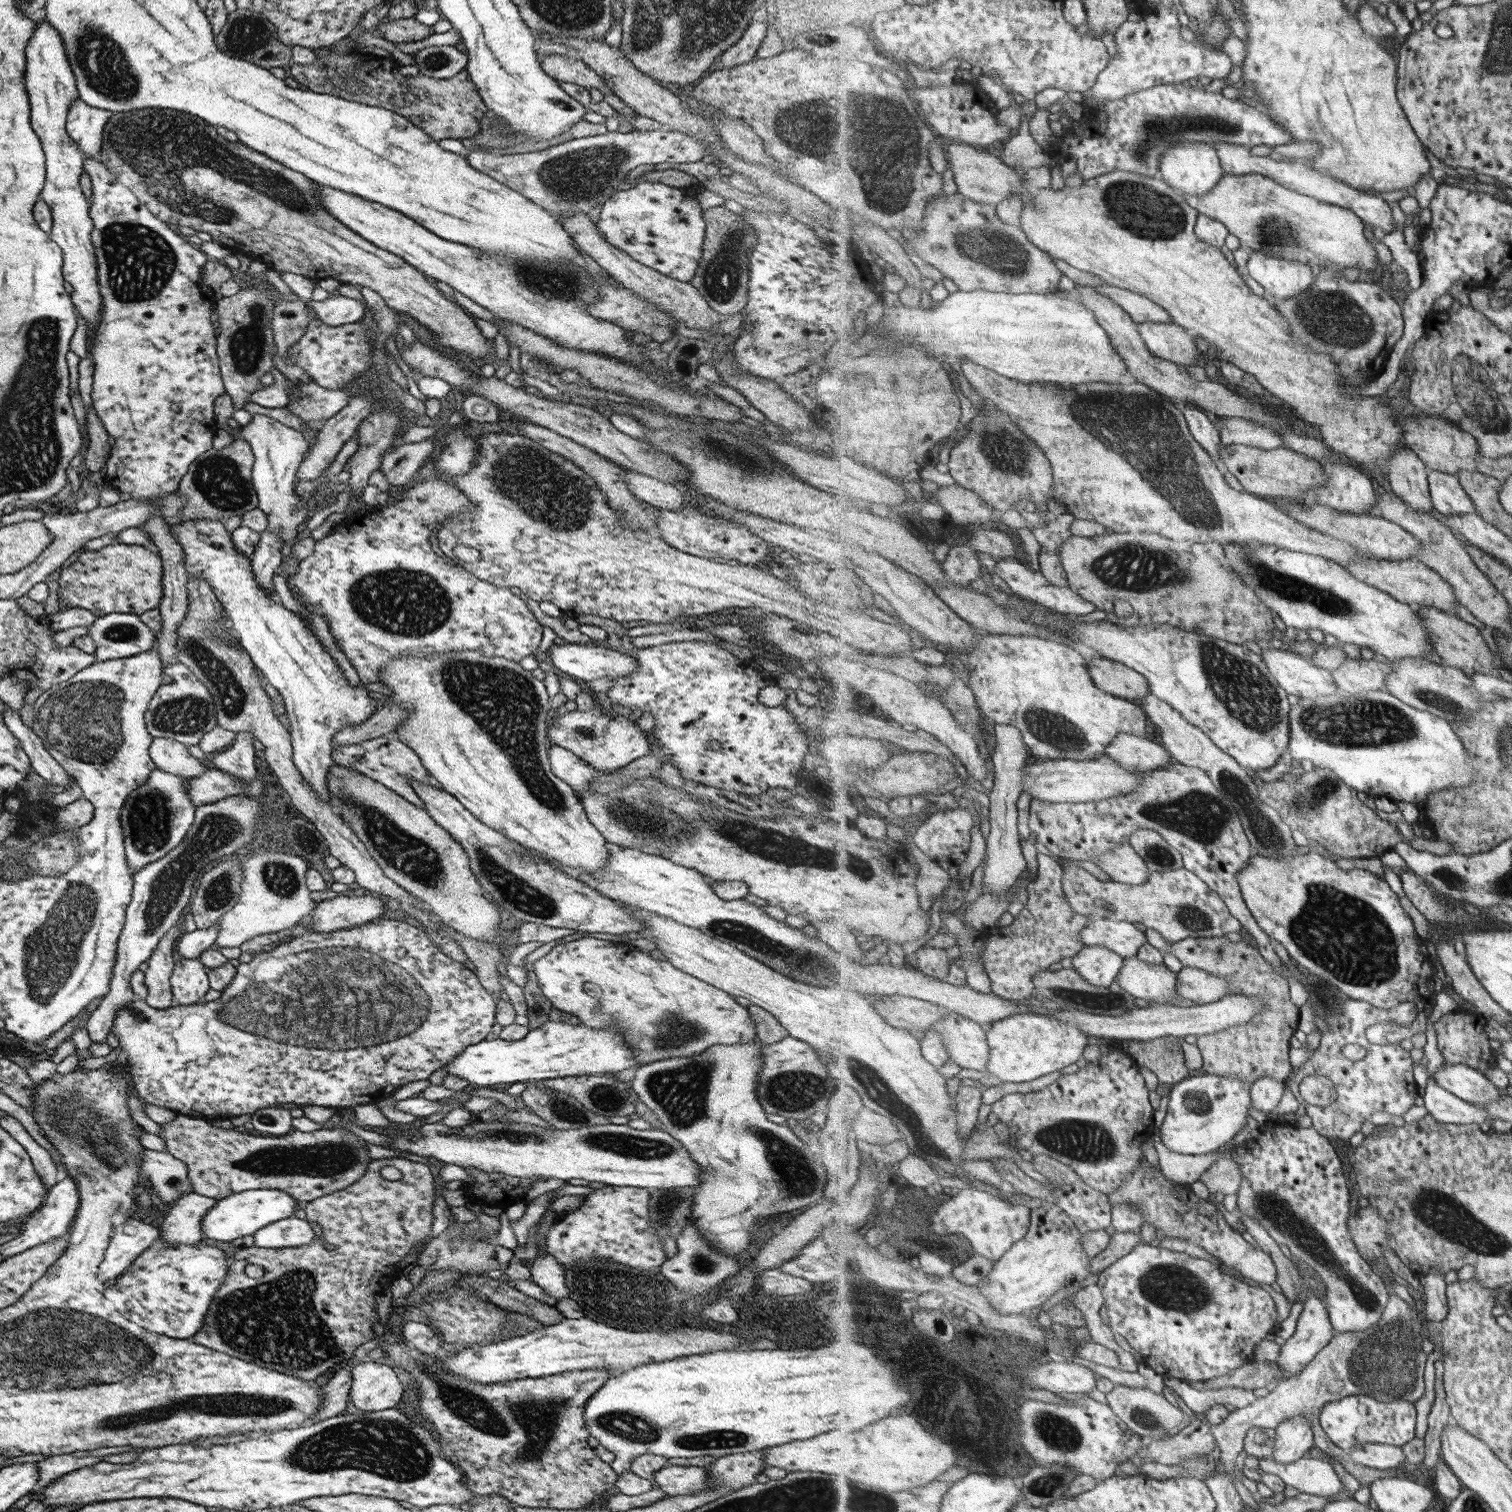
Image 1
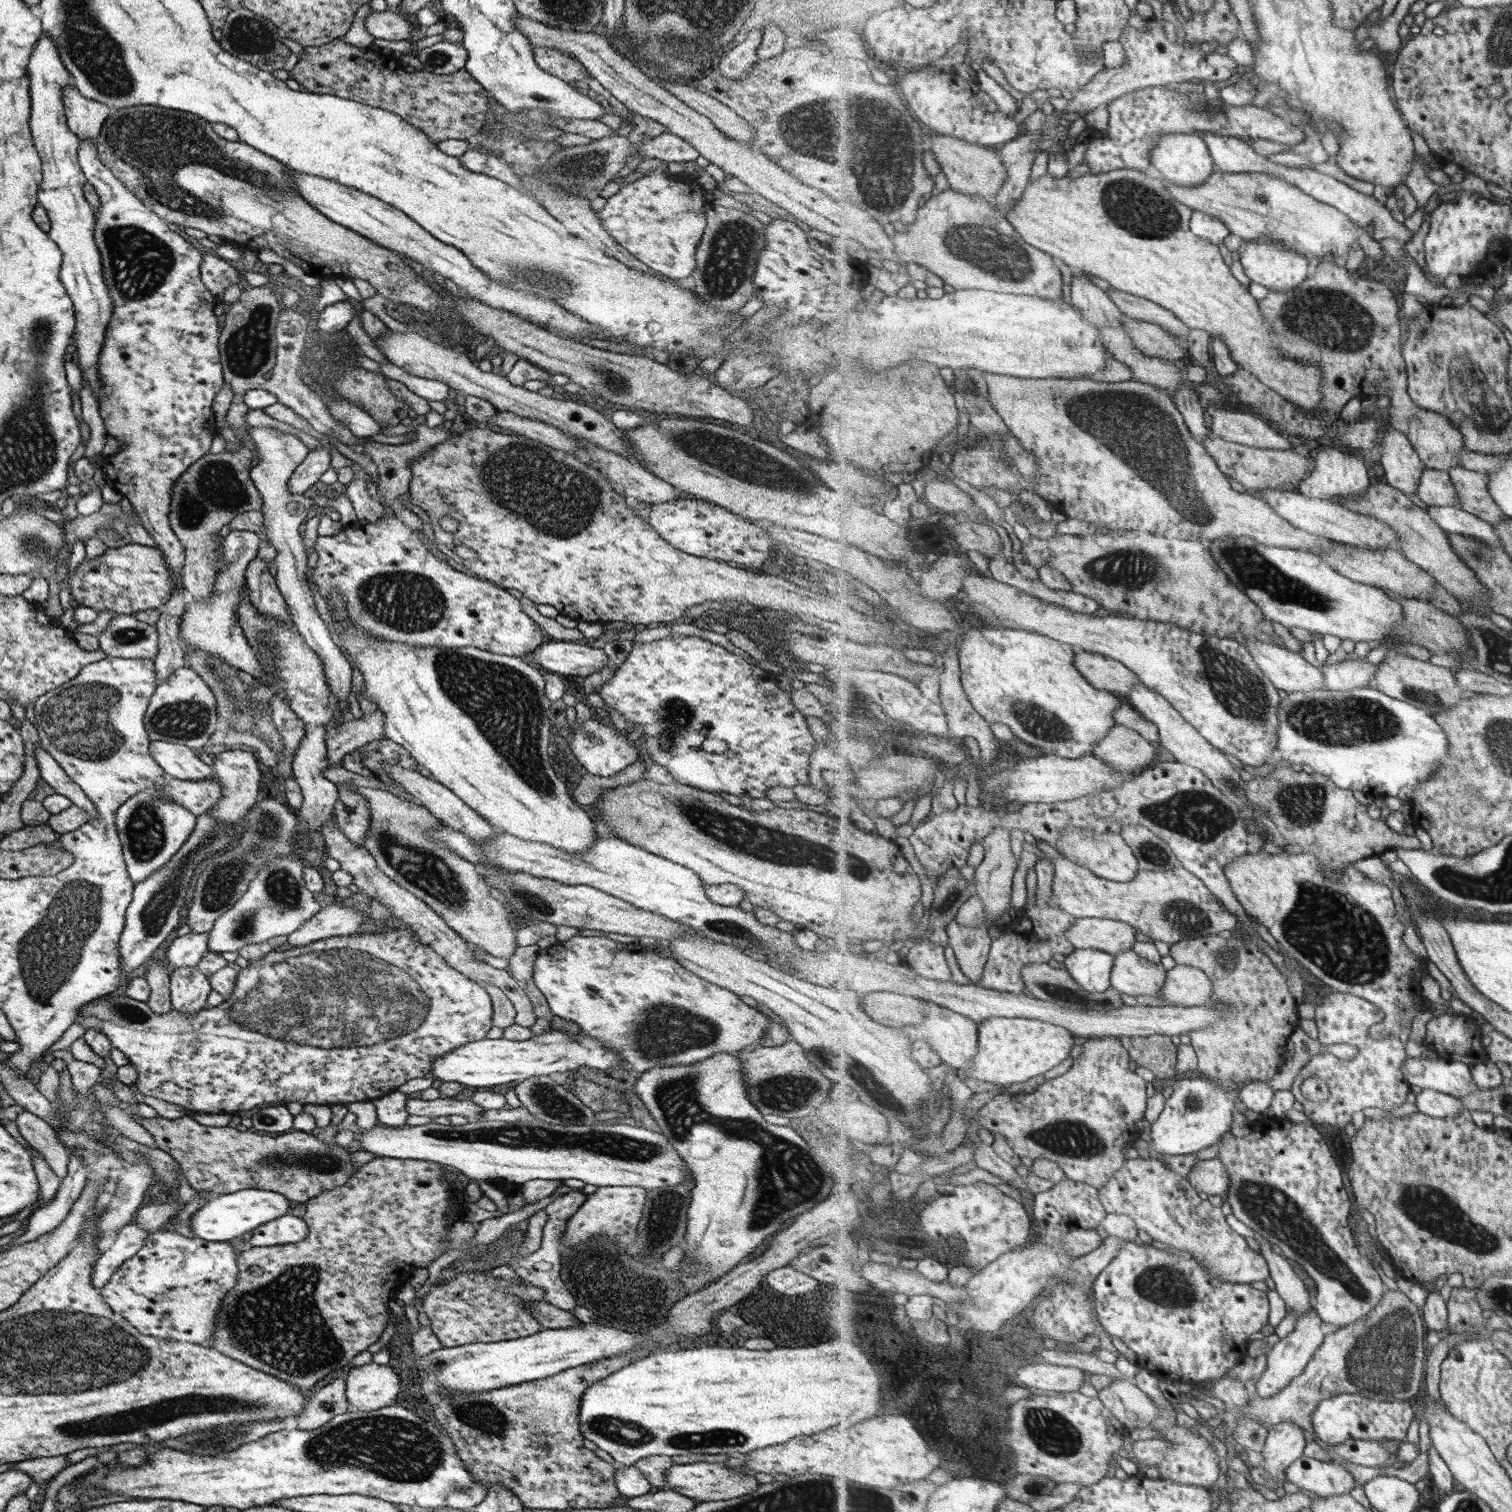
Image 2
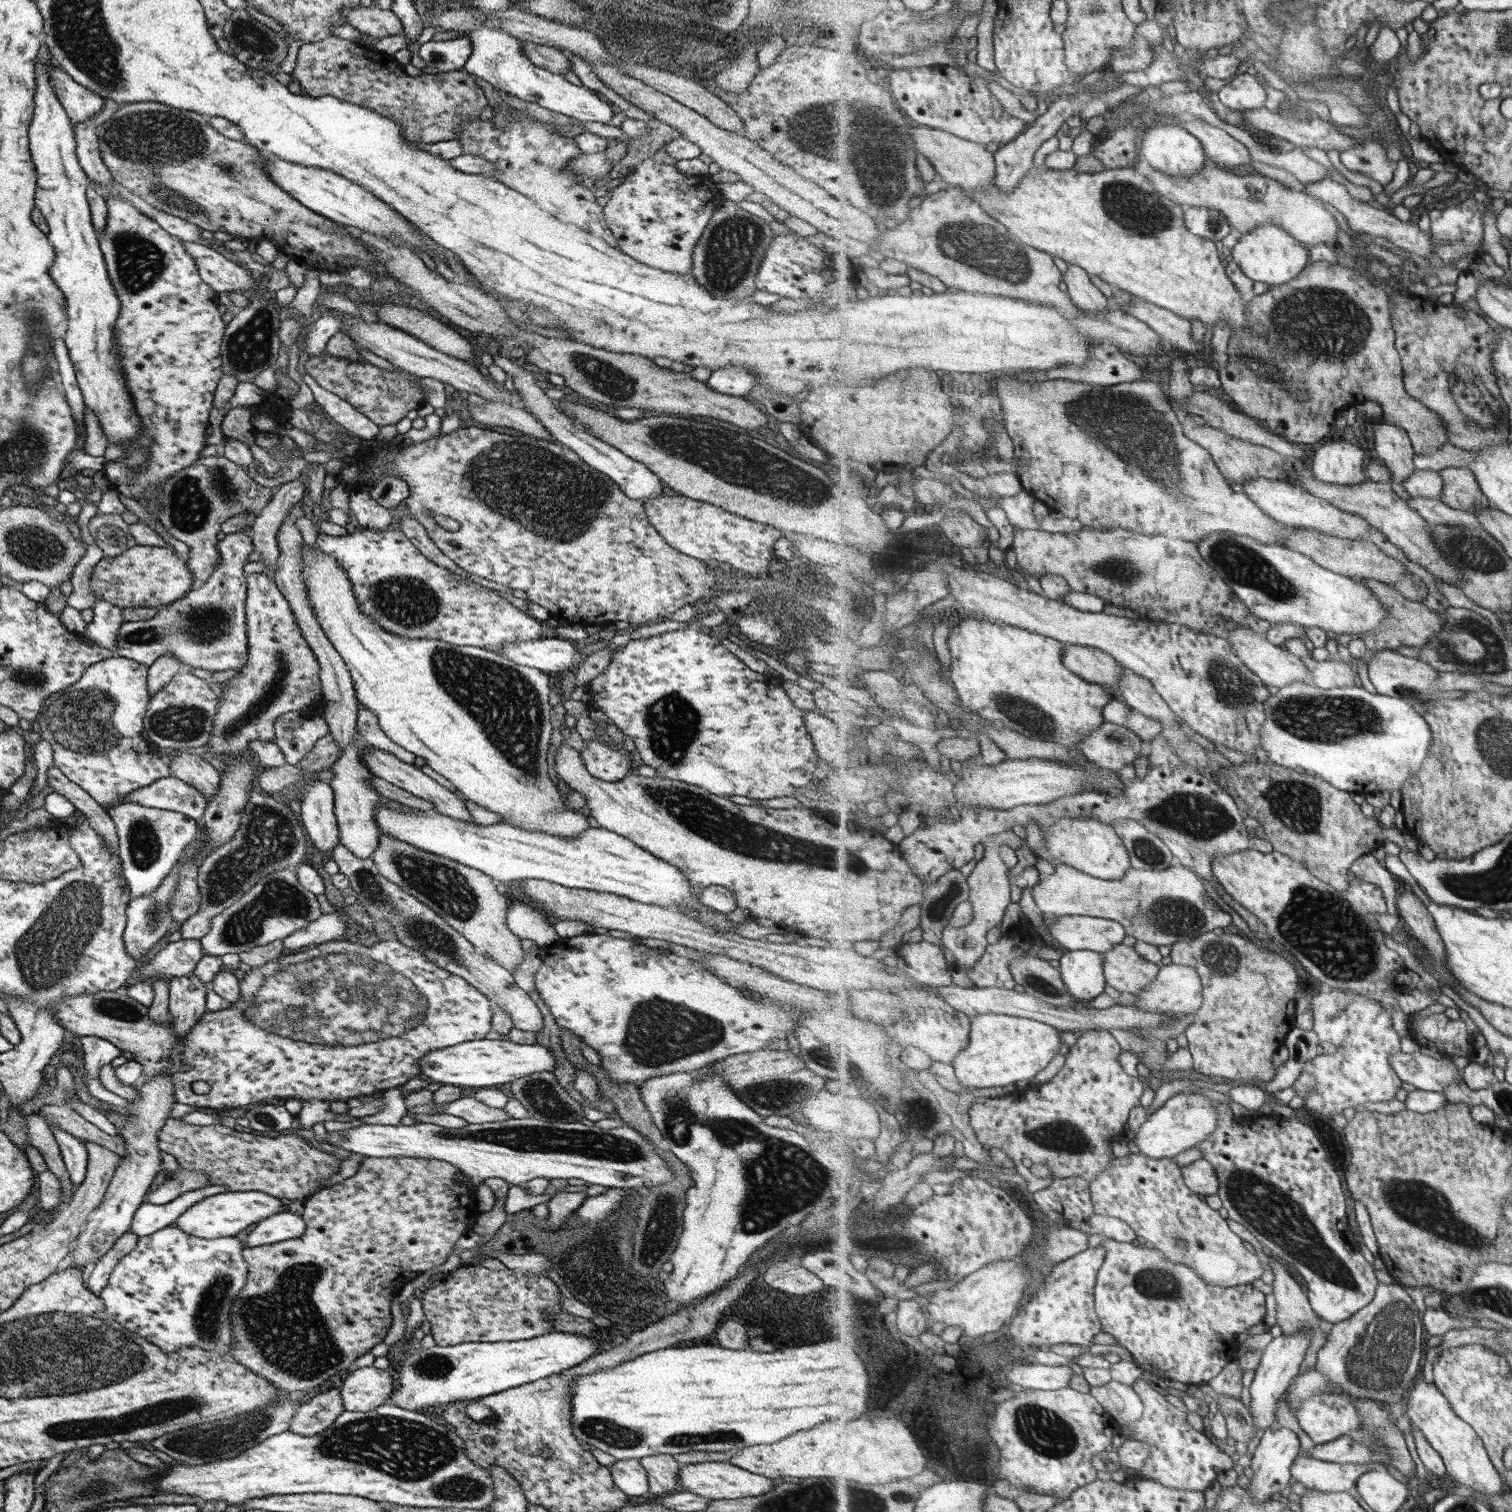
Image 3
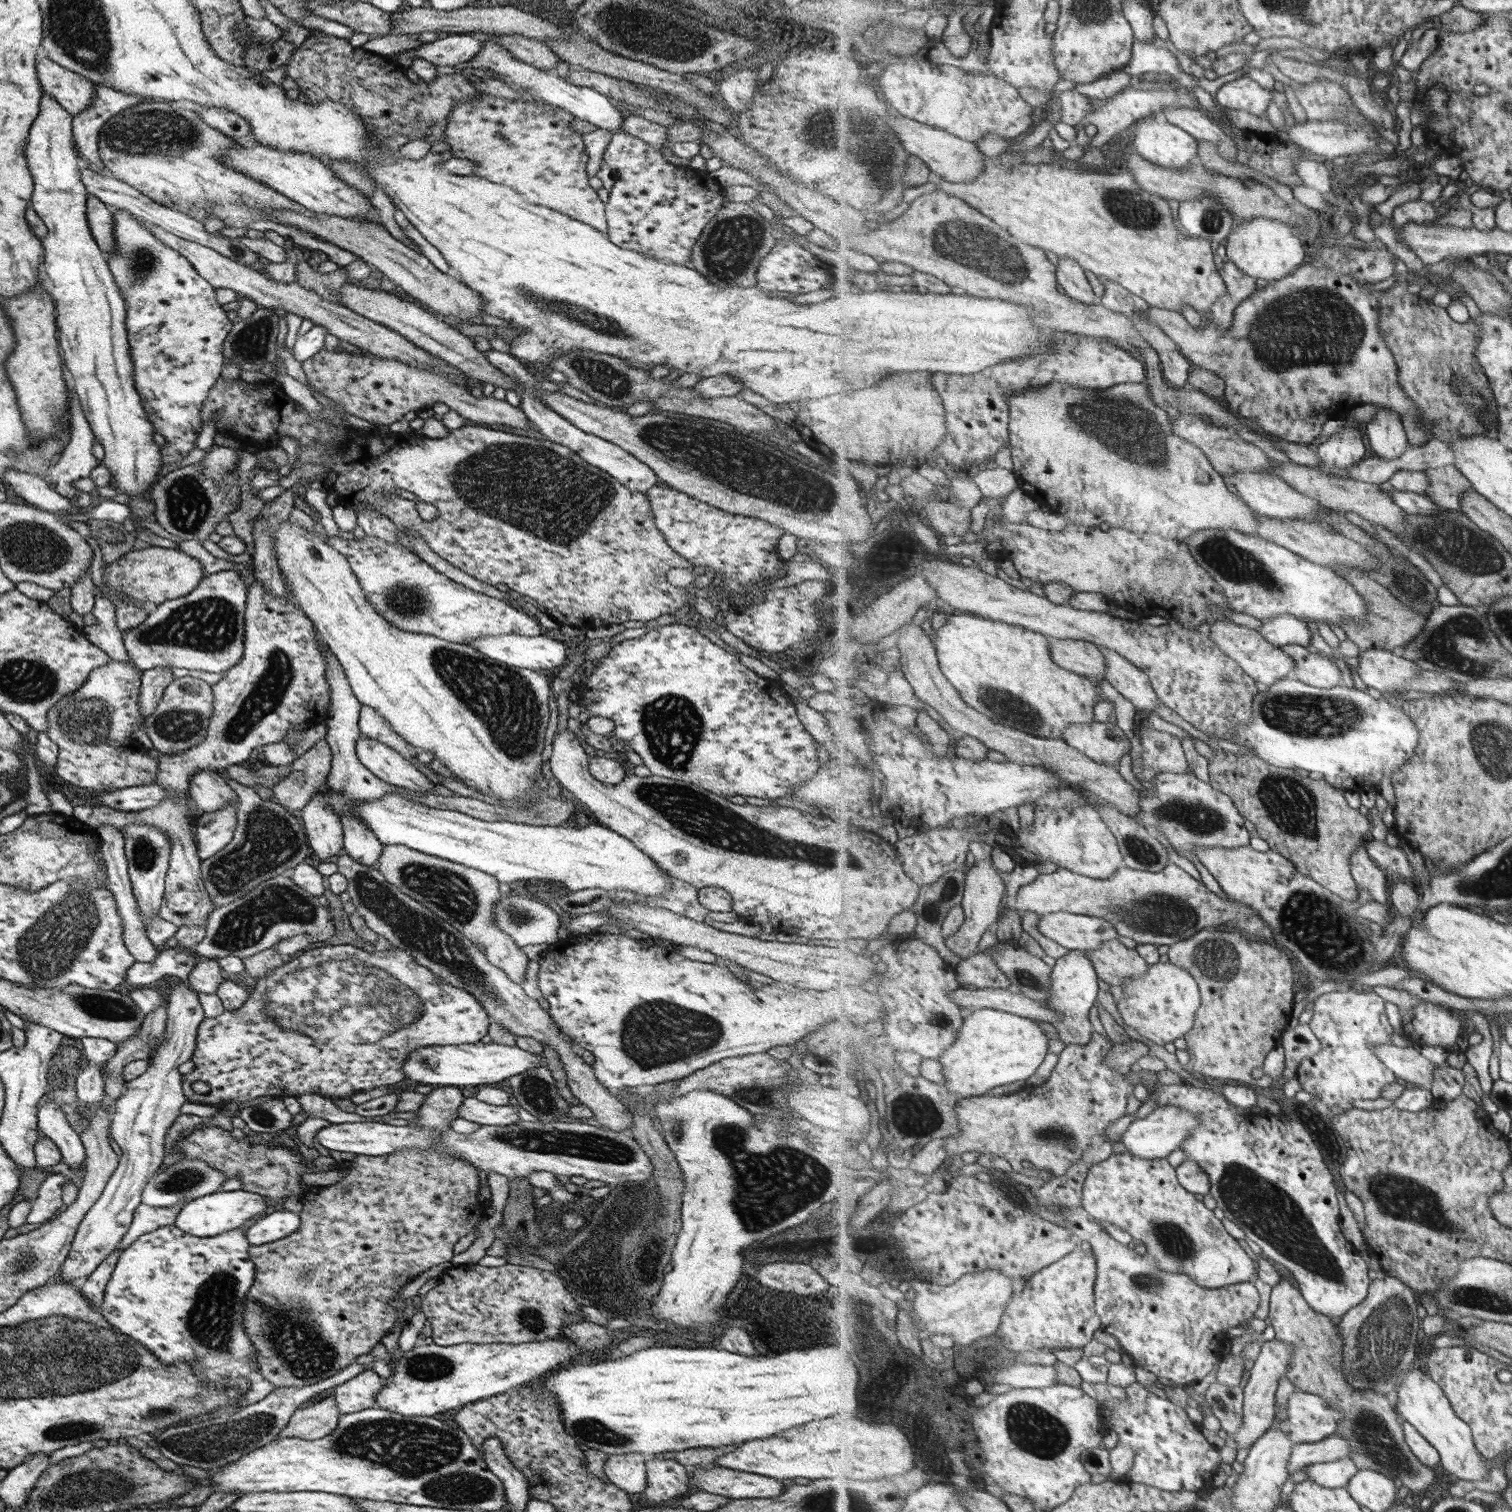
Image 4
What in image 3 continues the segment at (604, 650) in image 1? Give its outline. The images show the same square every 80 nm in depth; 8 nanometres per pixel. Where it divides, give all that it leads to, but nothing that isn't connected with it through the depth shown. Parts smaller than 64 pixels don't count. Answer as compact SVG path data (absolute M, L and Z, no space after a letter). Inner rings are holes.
M543 638L502 644L498 650L491 650L506 659L526 667L545 672L561 673L565 670L577 670L583 662L578 646L571 645L565 639Z

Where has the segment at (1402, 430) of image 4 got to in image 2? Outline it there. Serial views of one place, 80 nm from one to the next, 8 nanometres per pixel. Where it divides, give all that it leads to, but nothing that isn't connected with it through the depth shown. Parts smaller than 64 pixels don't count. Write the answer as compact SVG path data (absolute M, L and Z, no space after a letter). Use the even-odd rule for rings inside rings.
M1389 427L1384 436L1381 453L1387 484L1409 496L1417 496L1427 466L1408 436Z

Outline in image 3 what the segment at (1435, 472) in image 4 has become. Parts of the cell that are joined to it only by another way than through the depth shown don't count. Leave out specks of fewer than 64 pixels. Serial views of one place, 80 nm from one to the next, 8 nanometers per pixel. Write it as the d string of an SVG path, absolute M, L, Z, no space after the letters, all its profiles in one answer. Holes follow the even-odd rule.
M1447 467L1440 471L1445 482L1439 500L1455 509L1475 513L1477 509L1495 508L1483 494L1477 475L1467 467Z

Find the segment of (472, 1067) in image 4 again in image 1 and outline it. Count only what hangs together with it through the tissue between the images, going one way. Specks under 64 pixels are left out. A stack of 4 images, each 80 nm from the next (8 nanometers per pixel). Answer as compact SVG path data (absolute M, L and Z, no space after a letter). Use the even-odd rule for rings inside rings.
M562 1020L545 1021L539 1028L529 1030L520 1040L500 1040L489 1037L463 1049L451 1062L444 1064L447 1075L465 1079L468 1084L490 1087L494 1084L513 1084L531 1080L611 1074L635 1066L629 1046L623 1044L615 1028L593 1030L583 1024Z

